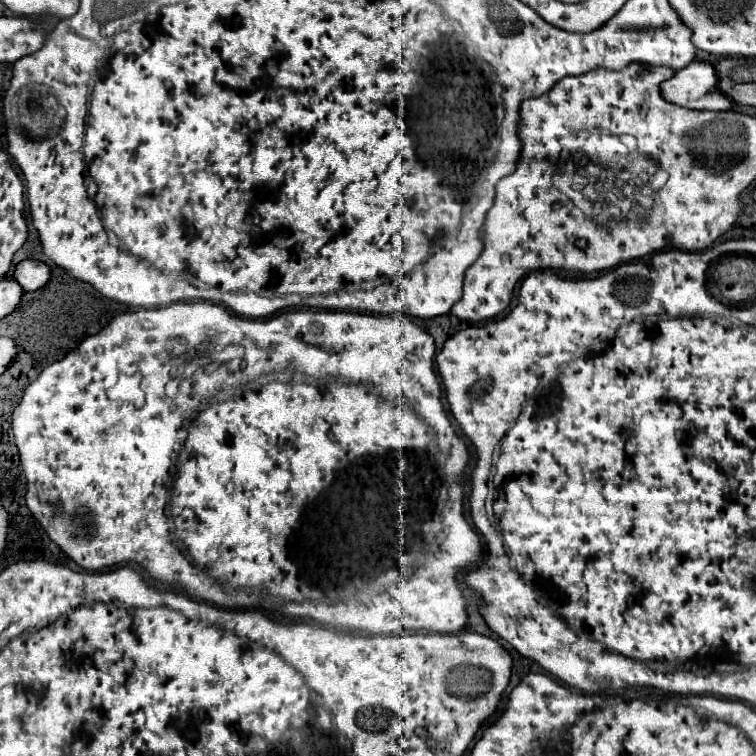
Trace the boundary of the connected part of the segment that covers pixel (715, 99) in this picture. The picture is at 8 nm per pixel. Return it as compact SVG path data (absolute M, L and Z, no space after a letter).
M694 61L688 67L676 71L676 75L664 81L660 87L662 95L676 105L708 111L734 109L736 103L718 89L718 83L720 79L712 63Z

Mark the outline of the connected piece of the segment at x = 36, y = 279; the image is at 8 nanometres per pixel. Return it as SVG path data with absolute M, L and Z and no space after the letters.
M34 259L20 261L14 273L14 279L20 281L24 291L36 291L44 287L48 283L48 277L52 277L52 269L46 263L34 261Z

